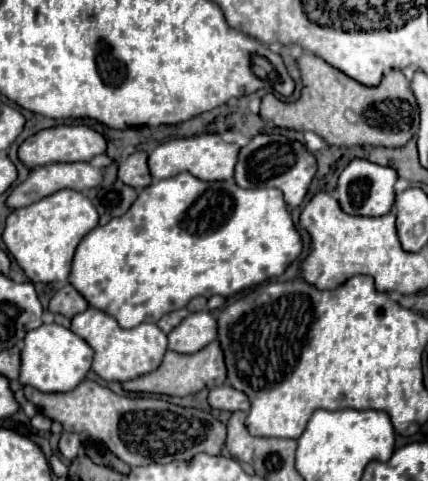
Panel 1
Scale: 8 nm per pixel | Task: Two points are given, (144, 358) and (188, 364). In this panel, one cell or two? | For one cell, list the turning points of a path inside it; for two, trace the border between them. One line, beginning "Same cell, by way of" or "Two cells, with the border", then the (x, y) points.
Two cells, with the border (123, 384), (126, 381), (137, 379), (158, 369), (162, 364), (166, 351), (169, 350)

